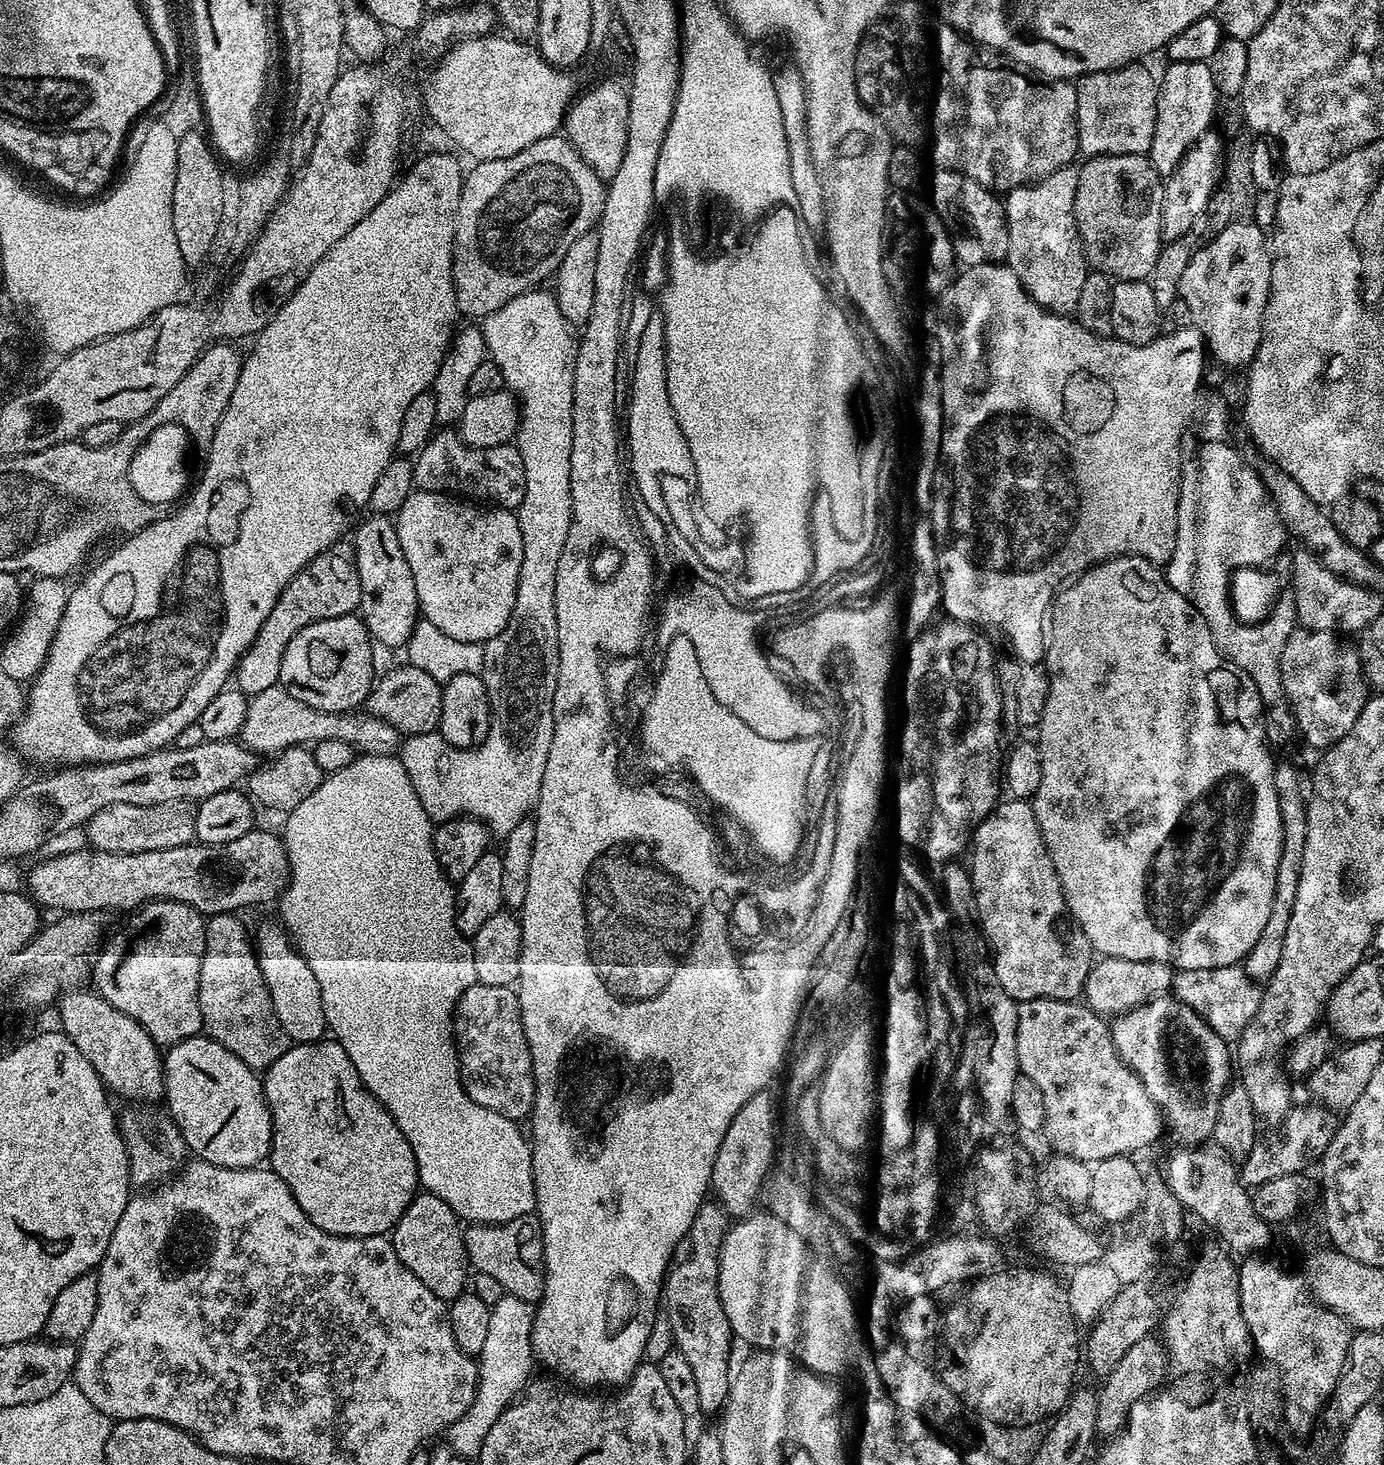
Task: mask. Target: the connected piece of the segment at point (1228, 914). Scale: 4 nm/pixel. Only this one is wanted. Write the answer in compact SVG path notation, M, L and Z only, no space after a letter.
M1113 556L1111 560L1102 560L1093 568L1081 572L1067 586L1061 587L1050 607L1050 639L1046 644L1046 667L1050 678L1050 698L1046 698L1046 710L1038 725L1038 743L1042 754L1042 782L1038 786L1038 794L1032 797L1030 803L1038 818L1038 826L1042 830L1042 838L1046 842L1046 850L1050 850L1050 858L1054 862L1054 870L1058 870L1058 882L1064 891L1068 913L1076 919L1076 924L1086 934L1093 949L1101 957L1113 956L1127 960L1149 960L1150 962L1166 962L1173 969L1195 970L1214 967L1230 967L1239 965L1246 954L1262 938L1262 930L1270 918L1270 906L1274 906L1274 884L1278 878L1278 860L1282 858L1282 814L1278 814L1278 794L1274 791L1274 770L1277 761L1272 760L1273 749L1262 746L1260 740L1238 740L1248 746L1234 746L1234 740L1226 740L1226 728L1218 728L1220 724L1208 724L1214 720L1266 720L1266 706L1258 694L1258 686L1250 682L1250 674L1246 674L1234 662L1230 662L1218 650L1214 638L1210 634L1210 626L1206 618L1174 586L1170 586L1167 575L1157 565L1151 564L1141 556Z

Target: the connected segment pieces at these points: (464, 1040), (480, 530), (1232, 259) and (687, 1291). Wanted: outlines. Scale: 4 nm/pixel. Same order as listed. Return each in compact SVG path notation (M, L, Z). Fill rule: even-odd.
M479 982L471 984L456 1003L456 1012L452 1015L452 1035L456 1038L462 1086L470 1099L478 1102L478 1106L486 1106L486 1110L494 1110L494 1114L502 1114L502 1118L527 1121L534 1106L536 1083L532 1077L530 1048L526 1046L526 1034L522 1030L522 1010L515 987L486 986Z
M414 490L395 513L394 523L401 540L402 553L410 564L417 590L419 615L434 622L438 630L458 638L458 642L484 644L492 640L510 622L518 594L518 574L522 570L522 530L516 512L495 506L471 508L471 503L446 492Z
M1229 230L1218 234L1218 238L1214 238L1206 246L1202 246L1192 255L1189 264L1186 266L1186 271L1182 273L1182 282L1180 283L1179 299L1186 302L1186 306L1190 306L1190 318L1196 329L1204 335L1204 342L1207 351L1220 364L1225 364L1226 367L1232 368L1228 370L1240 370L1252 363L1256 357L1256 351L1260 345L1262 338L1262 326L1264 325L1264 311L1268 305L1268 297L1270 295L1270 282L1272 281L1272 252L1264 245L1264 236L1260 232L1236 232L1237 230Z
M719 1202L701 1204L686 1237L688 1257L681 1264L676 1262L669 1267L662 1289L663 1315L664 1312L668 1315L672 1340L681 1358L688 1363L696 1404L704 1412L719 1413L723 1409L733 1378L730 1368L728 1372L728 1355L732 1352L734 1337L718 1294L720 1251L729 1227L730 1217Z

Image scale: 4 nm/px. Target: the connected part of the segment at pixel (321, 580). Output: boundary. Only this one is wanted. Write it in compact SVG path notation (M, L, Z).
M341 538L331 544L318 558L314 558L282 590L270 618L262 622L262 628L254 638L252 645L240 656L234 673L235 687L251 698L262 694L262 690L277 687L282 670L282 654L286 646L306 626L330 618L353 615L360 607L360 586L358 562L353 545Z

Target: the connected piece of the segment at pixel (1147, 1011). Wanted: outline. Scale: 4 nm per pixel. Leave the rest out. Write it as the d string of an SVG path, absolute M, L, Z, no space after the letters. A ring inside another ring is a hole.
M1172 994L1156 996L1127 1009L1111 1021L1110 1027L1116 1053L1146 1086L1146 1094L1156 1103L1170 1132L1172 1128L1181 1145L1203 1145L1214 1130L1220 1096L1234 1076L1226 1041L1194 1009Z

